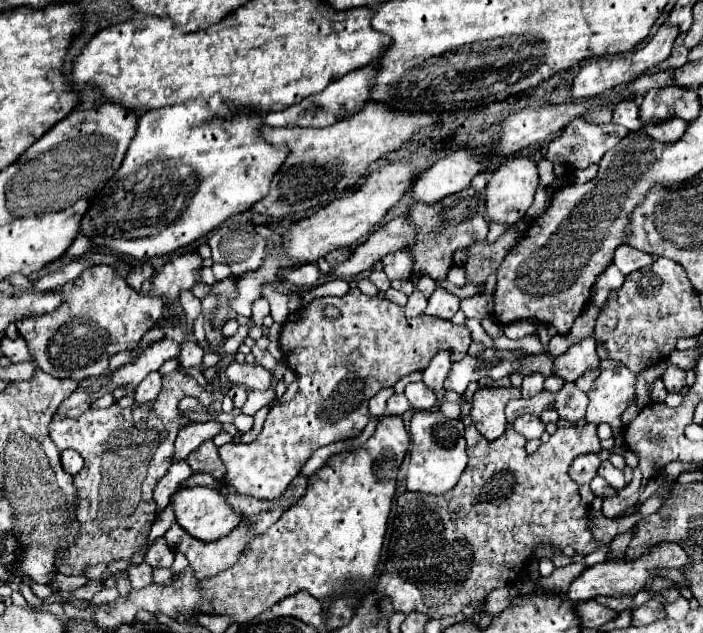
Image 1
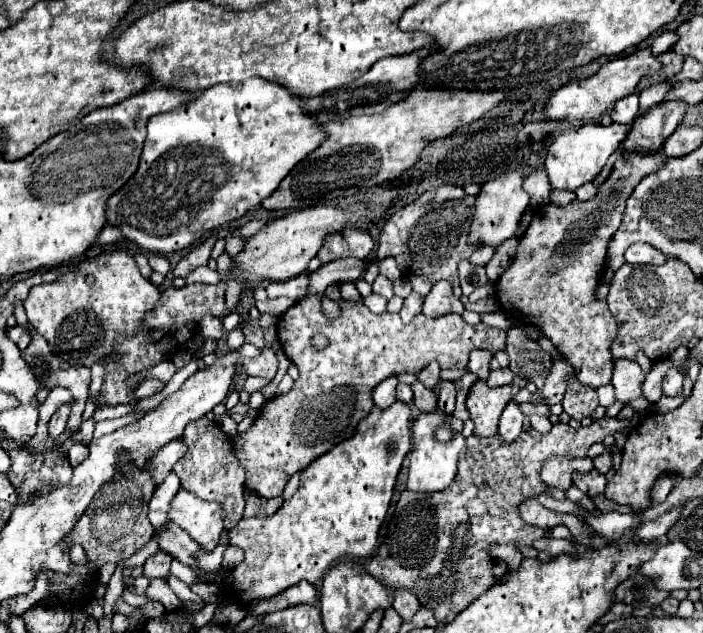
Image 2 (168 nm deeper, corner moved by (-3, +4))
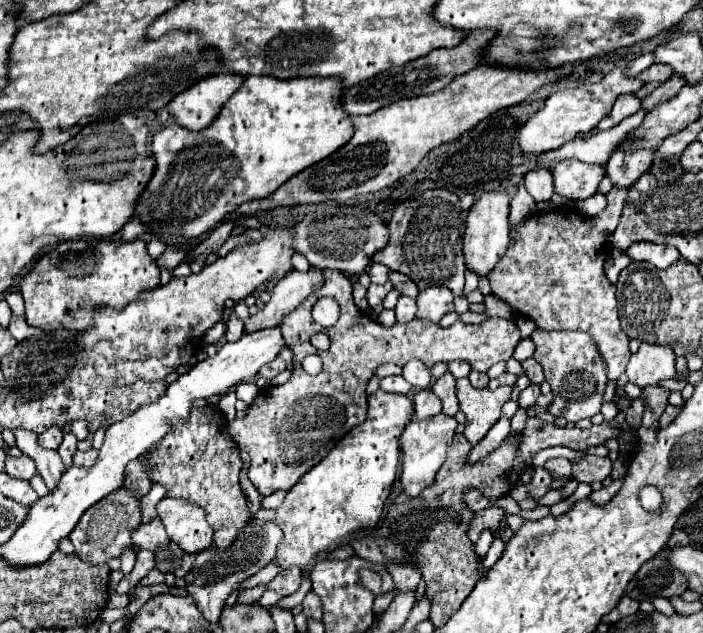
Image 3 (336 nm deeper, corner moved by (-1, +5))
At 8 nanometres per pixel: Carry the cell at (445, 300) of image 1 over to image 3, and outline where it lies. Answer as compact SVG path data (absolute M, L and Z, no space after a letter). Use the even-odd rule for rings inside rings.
M428 287L428 289L418 293L418 299L416 299L418 313L416 313L416 317L438 323L442 315L454 311L452 299L454 299L454 295L452 295L450 289L446 289L446 287Z

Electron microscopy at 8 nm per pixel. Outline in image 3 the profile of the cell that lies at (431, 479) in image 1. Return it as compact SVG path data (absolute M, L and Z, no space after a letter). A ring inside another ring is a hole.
M444 413L424 419L424 421L412 421L404 433L400 435L400 451L402 451L402 473L400 473L400 485L410 497L418 497L420 491L428 485L434 483L436 473L440 471L444 459L446 459L446 449L452 443L454 429L456 429L456 419L448 417Z

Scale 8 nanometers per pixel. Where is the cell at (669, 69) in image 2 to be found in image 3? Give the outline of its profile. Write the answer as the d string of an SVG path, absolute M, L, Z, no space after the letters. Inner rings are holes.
M652 65L638 75L638 79L642 79L644 83L650 83L650 89L664 83L670 77L672 77L672 71L670 71L668 65Z

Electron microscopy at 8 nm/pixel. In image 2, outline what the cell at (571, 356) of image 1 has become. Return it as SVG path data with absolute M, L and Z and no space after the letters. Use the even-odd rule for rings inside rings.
M564 360L554 362L554 366L550 368L550 374L546 378L546 384L542 388L542 396L546 398L546 404L560 404L566 388L568 388L568 378L572 374L572 366Z

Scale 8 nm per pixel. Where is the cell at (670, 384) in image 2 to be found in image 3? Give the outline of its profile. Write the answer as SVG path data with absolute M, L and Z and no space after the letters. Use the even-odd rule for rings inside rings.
M650 385L650 387L642 389L642 397L646 403L644 427L658 427L658 419L668 405L668 391L658 387L658 385Z

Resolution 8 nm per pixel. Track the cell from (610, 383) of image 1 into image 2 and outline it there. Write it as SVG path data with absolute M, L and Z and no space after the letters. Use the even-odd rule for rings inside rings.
M626 358L614 360L612 386L616 390L616 400L628 404L636 398L642 398L642 382L644 382L644 372L636 362L630 362Z

